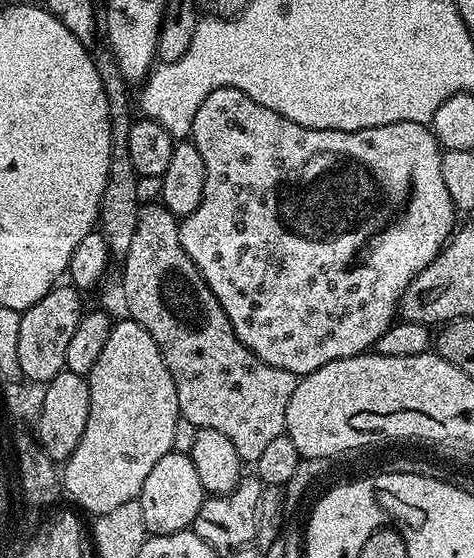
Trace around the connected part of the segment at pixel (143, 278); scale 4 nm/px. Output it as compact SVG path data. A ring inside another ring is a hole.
M144 203L142 207L140 207L133 242L130 243L127 256L121 260L121 266L123 266L123 296L127 299L126 315L130 317L130 319L136 320L145 330L149 330L153 342L157 342L157 346L163 355L165 366L177 386L177 402L179 403L180 417L189 422L193 422L193 426L196 429L208 428L209 430L217 430L219 433L225 434L225 438L229 438L229 442L233 442L233 446L237 446L237 454L239 457L242 458L244 462L253 462L257 458L261 458L262 452L273 443L273 438L277 438L286 433L289 398L293 398L293 390L298 386L300 377L294 376L289 370L281 370L277 366L269 366L261 358L257 358L257 354L253 354L239 341L237 334L233 330L233 326L229 322L229 318L225 314L225 310L221 306L221 302L217 302L213 290L209 290L209 286L205 282L205 278L197 270L193 258L189 258L189 254L185 254L185 250L181 246L179 225L180 221L177 217L175 217L168 208L163 207L162 203Z

